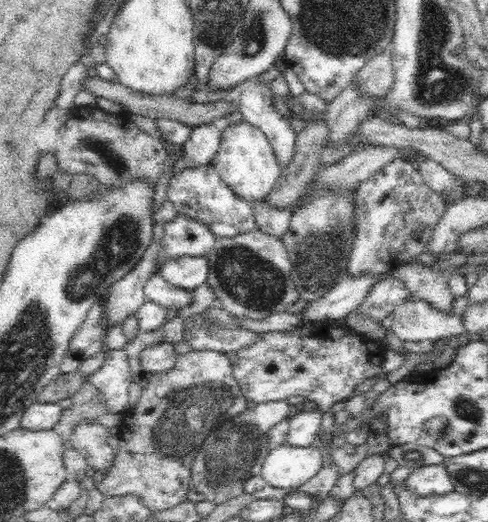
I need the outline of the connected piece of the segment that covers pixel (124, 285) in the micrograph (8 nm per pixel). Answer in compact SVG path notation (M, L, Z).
M155 222L150 245L140 261L127 276L110 285L103 302L107 328L123 324L130 314L134 314L138 307L147 301L143 291L144 283L156 270L156 262L164 248L162 236L164 236L164 225Z

